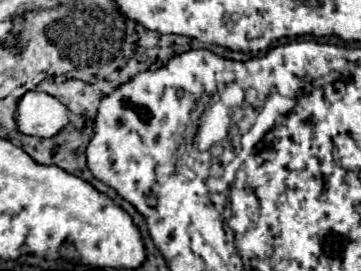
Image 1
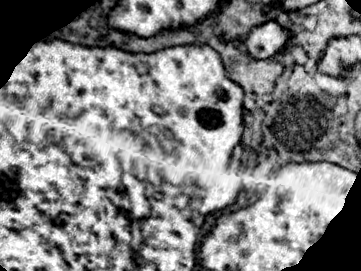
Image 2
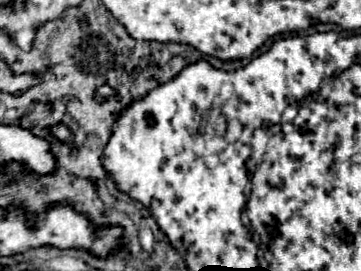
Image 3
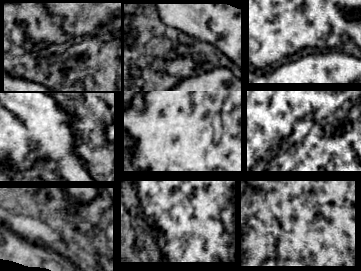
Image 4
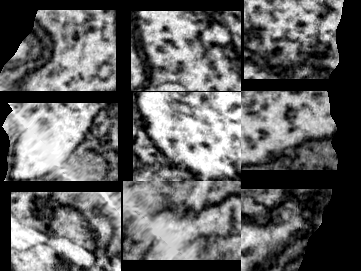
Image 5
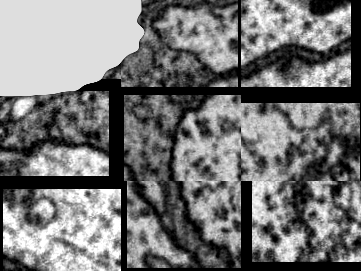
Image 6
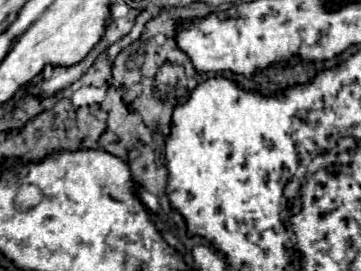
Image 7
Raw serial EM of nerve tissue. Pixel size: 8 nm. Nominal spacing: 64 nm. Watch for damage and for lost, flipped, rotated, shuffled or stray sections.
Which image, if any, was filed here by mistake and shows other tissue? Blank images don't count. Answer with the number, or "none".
none

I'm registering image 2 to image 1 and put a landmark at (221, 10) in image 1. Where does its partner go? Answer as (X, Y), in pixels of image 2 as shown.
(257, 246)

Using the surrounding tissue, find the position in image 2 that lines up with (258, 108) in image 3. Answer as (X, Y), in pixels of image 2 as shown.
(154, 210)

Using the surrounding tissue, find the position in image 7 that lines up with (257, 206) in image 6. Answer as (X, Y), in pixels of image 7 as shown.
(236, 212)

